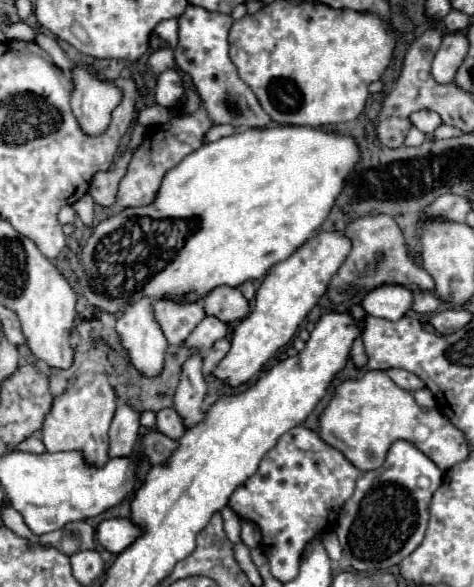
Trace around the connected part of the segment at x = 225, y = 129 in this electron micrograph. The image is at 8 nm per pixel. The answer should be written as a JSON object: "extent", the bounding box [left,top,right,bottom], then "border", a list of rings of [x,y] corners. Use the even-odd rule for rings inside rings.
{"extent":[207,124,237,142],"border":[[[217,124],[207,132],[207,142],[215,142],[215,140],[219,140],[223,136],[231,136],[235,132],[237,132],[237,128],[229,128],[229,124]]]}

